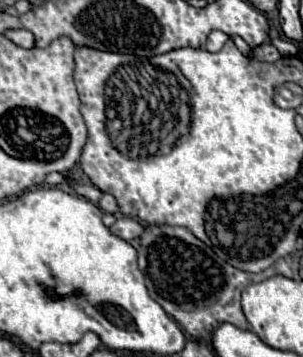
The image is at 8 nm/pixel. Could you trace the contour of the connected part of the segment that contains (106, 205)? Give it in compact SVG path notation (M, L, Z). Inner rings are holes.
M104 193L98 201L98 207L104 211L104 213L118 213L118 205L116 205L116 199L110 195L110 193Z

